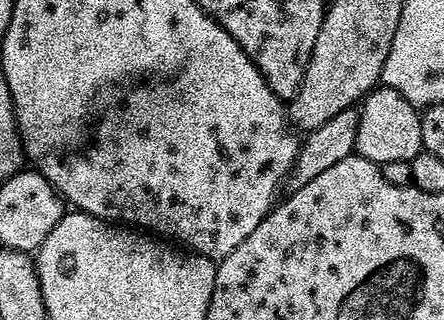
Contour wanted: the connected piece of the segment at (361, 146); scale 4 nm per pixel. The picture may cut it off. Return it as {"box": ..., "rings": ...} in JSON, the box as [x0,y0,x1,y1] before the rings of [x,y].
{"box":[355,85,423,163],"rings":[[[379,85],[362,98],[358,110],[358,127],[356,128],[355,151],[363,158],[376,163],[388,160],[411,162],[418,154],[423,153],[420,136],[420,110],[413,106],[400,92]]]}

